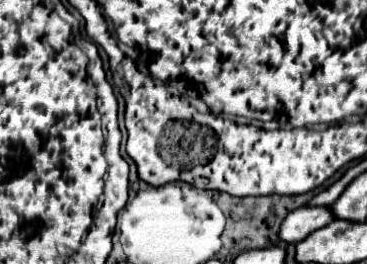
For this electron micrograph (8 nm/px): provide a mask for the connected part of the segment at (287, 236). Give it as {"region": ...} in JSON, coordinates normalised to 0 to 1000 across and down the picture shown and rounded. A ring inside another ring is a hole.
{"region":[[[826,777],[777,822],[760,898],[777,920],[815,920],[869,860],[902,845],[902,830],[913,830],[913,807],[896,777]]]}

